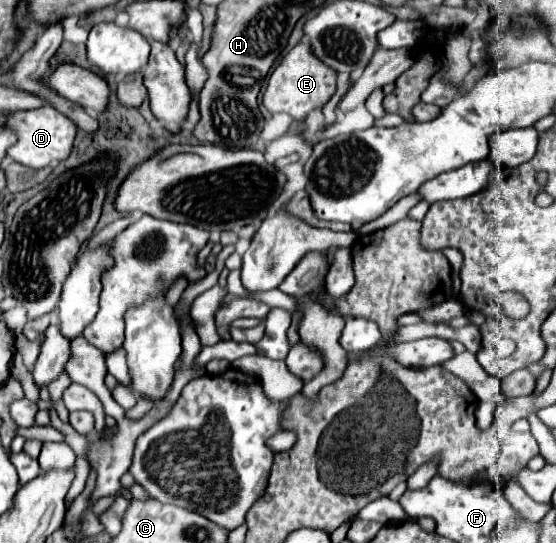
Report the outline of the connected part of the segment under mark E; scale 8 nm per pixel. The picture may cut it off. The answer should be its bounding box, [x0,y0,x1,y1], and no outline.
[262,42,336,122]

